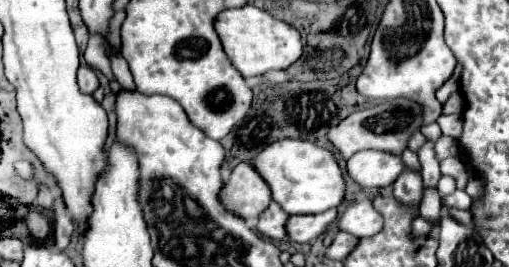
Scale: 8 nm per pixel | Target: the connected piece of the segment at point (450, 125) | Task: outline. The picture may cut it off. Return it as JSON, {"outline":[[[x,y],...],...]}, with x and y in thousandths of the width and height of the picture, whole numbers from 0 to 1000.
{"outline":[[[866,431],[859,446],[859,461],[862,461],[870,506],[882,506],[890,521],[902,521],[910,498],[910,438],[906,431],[878,431],[878,438]]]}

